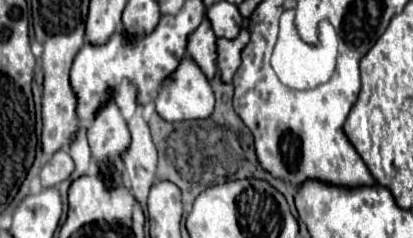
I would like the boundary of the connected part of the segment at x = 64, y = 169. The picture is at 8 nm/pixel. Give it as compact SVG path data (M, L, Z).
M59 149L59 153L53 153L53 157L43 165L41 183L43 187L55 187L63 179L67 179L71 171L73 171L73 159L65 149Z

